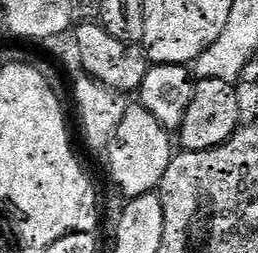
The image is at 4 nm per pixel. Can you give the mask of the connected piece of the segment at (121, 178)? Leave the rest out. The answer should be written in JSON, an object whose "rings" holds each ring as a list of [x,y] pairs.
{"rings":[[[130,104],[107,149],[112,184],[121,187],[129,199],[154,192],[160,186],[163,175],[167,175],[167,167],[175,156],[175,141],[169,137],[172,137],[170,130],[144,105]]]}

